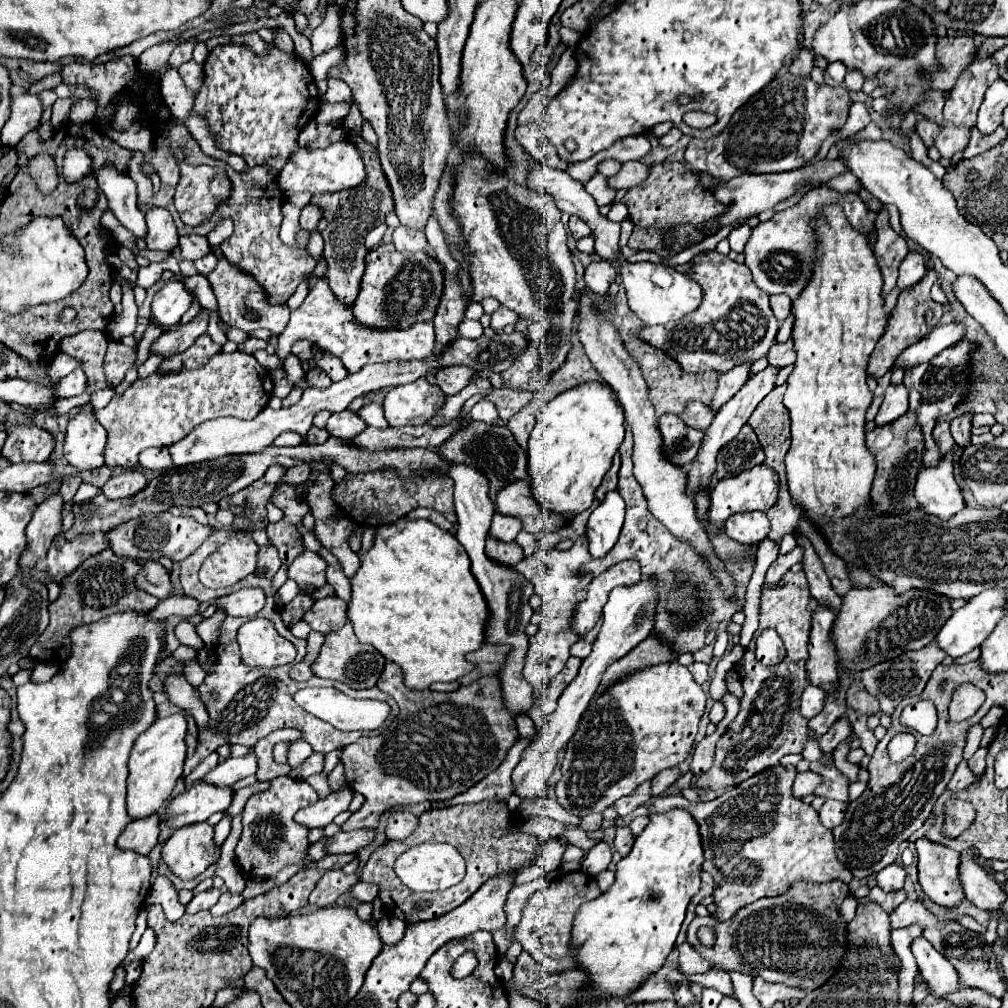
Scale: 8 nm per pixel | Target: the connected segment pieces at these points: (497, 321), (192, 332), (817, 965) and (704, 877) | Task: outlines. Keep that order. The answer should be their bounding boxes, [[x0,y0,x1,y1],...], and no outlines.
[[491,307,519,331],[149,311,209,359],[687,881,847,991],[693,871,713,905]]

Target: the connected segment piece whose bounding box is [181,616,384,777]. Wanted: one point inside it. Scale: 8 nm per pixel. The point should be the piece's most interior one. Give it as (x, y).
(245, 705)

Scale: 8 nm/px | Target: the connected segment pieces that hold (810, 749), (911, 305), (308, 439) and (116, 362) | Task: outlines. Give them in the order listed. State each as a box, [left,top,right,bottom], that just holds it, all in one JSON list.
[[801,739,829,765],[867,271,943,379],[305,427,329,445],[103,341,138,387]]

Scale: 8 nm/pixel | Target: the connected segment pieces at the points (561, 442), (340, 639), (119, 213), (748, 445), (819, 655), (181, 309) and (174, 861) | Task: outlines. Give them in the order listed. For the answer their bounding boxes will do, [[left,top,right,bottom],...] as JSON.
[[527,383,623,519],[311,623,385,689],[95,167,147,239],[715,425,763,479],[807,605,837,685],[149,281,193,329],[161,823,219,879]]

